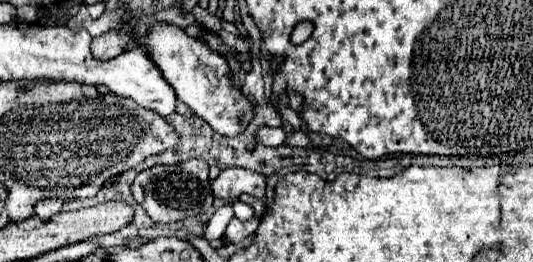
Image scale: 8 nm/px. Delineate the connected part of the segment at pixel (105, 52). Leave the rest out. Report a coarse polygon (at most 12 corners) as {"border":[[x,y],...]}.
{"border":[[133,25],[93,39],[91,55],[109,61],[123,53]]}

